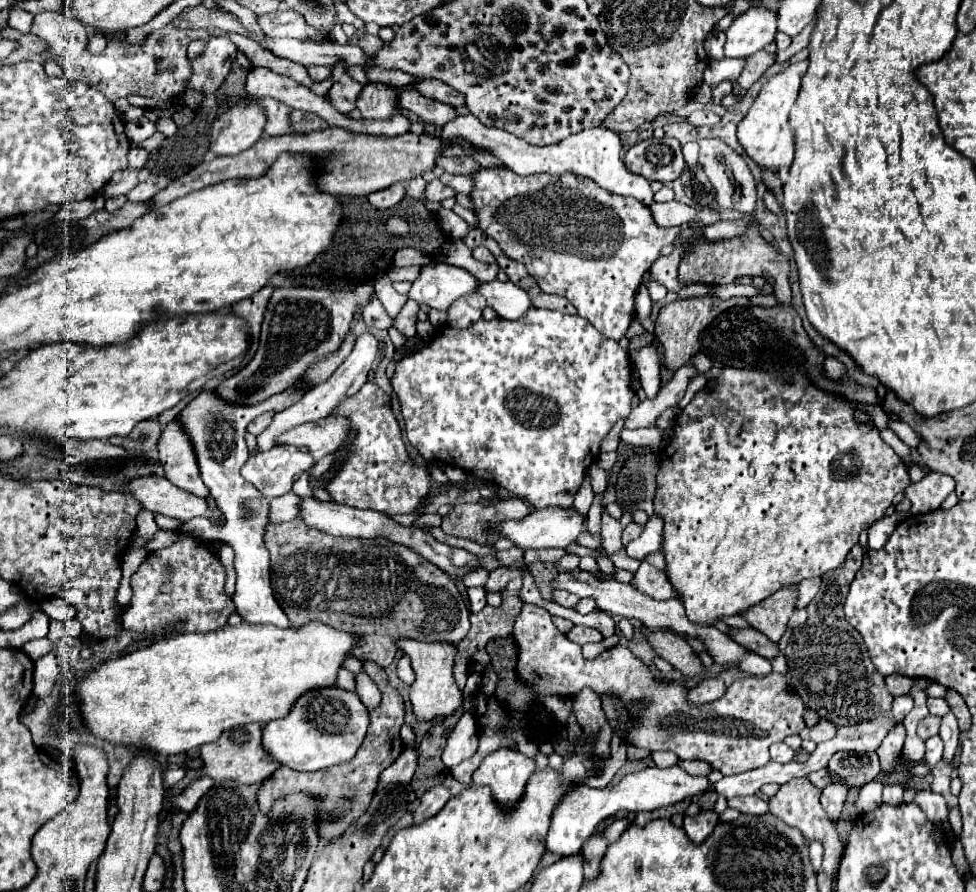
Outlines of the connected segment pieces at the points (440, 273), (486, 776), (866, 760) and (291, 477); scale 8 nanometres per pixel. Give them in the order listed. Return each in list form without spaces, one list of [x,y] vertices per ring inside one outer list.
[[[429,262],[421,266],[421,272],[411,286],[409,298],[425,304],[427,308],[447,310],[447,306],[459,296],[475,292],[477,284],[479,282],[463,268],[445,262]]]
[[[501,748],[483,758],[479,768],[473,772],[473,782],[487,784],[493,790],[495,800],[509,808],[523,794],[531,772],[535,772],[533,758],[527,758],[515,748]]]
[[[835,752],[829,760],[829,768],[847,780],[847,786],[863,786],[879,776],[879,758],[875,752]]]
[[[275,446],[249,458],[241,468],[241,476],[271,500],[291,492],[299,472],[307,472],[311,466],[313,458],[309,454],[293,446]]]

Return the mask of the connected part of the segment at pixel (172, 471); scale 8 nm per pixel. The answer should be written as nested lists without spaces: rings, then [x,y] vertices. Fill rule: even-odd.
[[[169,422],[157,442],[159,462],[165,468],[165,476],[179,488],[199,496],[209,498],[209,490],[199,478],[199,468],[195,462],[195,452],[185,438],[183,428],[177,422]]]

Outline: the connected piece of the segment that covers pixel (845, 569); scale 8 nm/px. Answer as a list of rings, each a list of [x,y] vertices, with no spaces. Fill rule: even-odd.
[[[855,544],[839,568],[821,576],[821,588],[807,606],[807,620],[803,626],[793,630],[789,646],[785,648],[791,686],[811,710],[839,726],[851,720],[851,716],[873,720],[875,716],[889,712],[893,704],[893,696],[885,688],[883,676],[869,660],[863,638],[853,630],[843,614],[843,602],[847,598],[851,578],[855,578],[855,572],[861,566],[863,554],[865,548]]]

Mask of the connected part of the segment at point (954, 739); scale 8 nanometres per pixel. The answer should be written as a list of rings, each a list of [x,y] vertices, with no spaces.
[[[949,712],[941,718],[941,732],[939,732],[943,744],[945,744],[945,752],[943,752],[943,762],[951,762],[955,756],[955,750],[959,746],[959,728],[957,728],[957,718]]]

